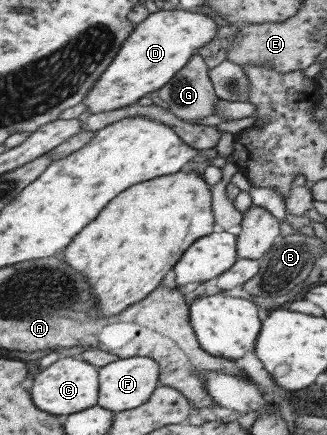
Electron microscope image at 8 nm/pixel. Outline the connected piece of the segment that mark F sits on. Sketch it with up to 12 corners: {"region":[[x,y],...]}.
{"region":[[149,357],[100,368],[98,405],[118,413],[149,401],[160,369]]}

